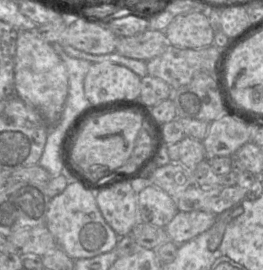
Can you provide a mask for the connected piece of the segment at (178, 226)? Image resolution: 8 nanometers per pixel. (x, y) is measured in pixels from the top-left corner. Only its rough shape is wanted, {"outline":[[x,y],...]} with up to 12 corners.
{"outline":[[179,211],[165,226],[178,245],[215,224],[217,215]]}

